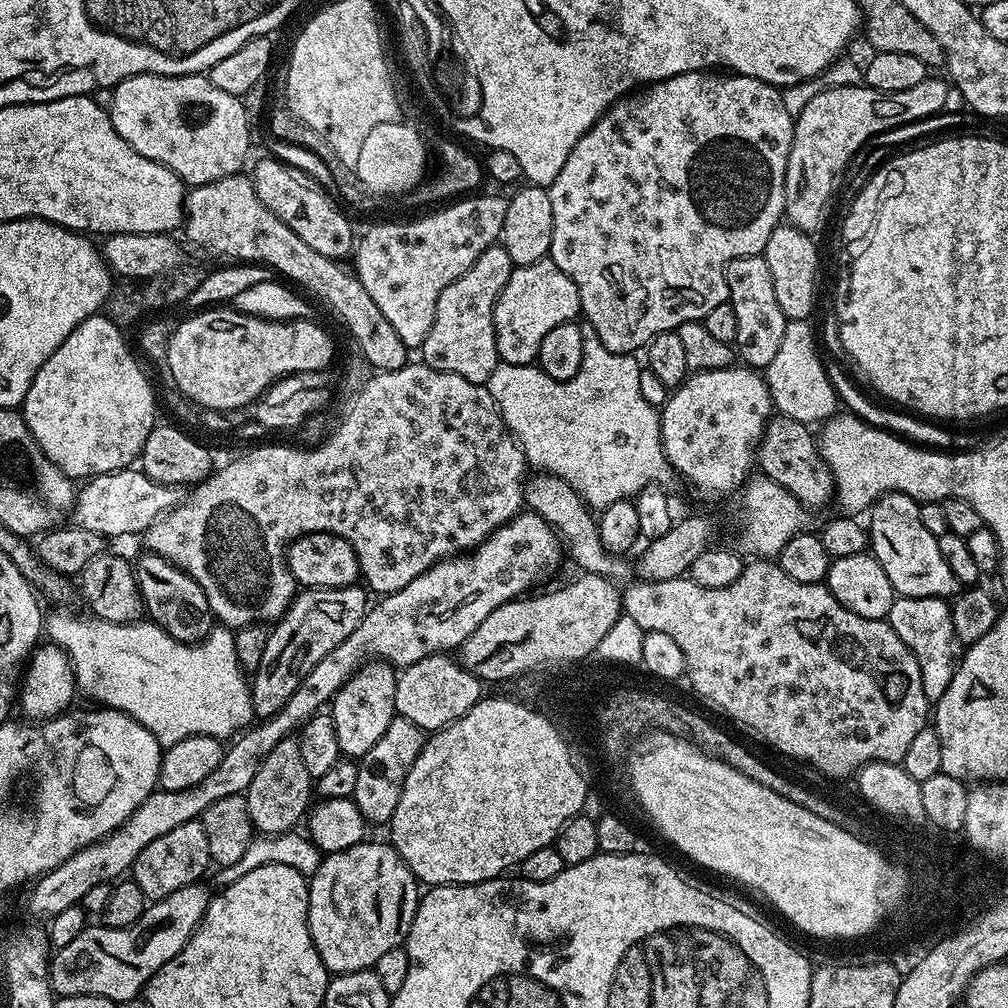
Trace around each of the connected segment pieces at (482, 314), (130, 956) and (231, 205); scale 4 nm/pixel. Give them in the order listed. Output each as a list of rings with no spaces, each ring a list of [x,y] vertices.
[[[497,242],[480,255],[478,262],[474,262],[462,278],[454,278],[454,282],[442,290],[438,310],[434,310],[434,326],[430,326],[426,342],[418,349],[423,364],[446,374],[458,374],[458,378],[466,378],[466,382],[487,385],[500,360],[496,349],[494,305],[513,267],[510,254],[506,254],[504,245]]]
[[[197,882],[190,886],[182,886],[182,890],[174,890],[174,894],[170,894],[166,898],[149,903],[148,907],[144,909],[142,918],[138,918],[136,924],[131,924],[125,928],[106,928],[103,926],[85,927],[82,934],[78,934],[78,938],[74,938],[74,942],[70,942],[70,946],[65,948],[55,949],[54,955],[50,960],[50,967],[48,970],[48,980],[52,984],[52,991],[57,997],[66,995],[102,995],[104,998],[112,999],[115,1002],[122,1000],[135,1000],[143,993],[144,987],[148,984],[148,979],[151,978],[158,970],[162,970],[162,966],[166,966],[166,962],[170,962],[170,958],[174,958],[182,950],[182,946],[186,946],[186,942],[192,937],[192,932],[199,926],[200,919],[206,914],[208,909],[208,901],[210,899],[210,892],[203,888],[203,883]]]
[[[237,174],[209,184],[195,185],[187,193],[184,211],[183,239],[188,239],[194,247],[212,256],[233,256],[231,259],[236,262],[265,265],[279,273],[285,281],[301,289],[309,288],[314,295],[328,300],[329,306],[348,327],[349,334],[356,339],[360,347],[359,355],[373,369],[389,372],[409,363],[410,349],[402,342],[402,338],[398,338],[394,326],[386,322],[374,298],[366,294],[366,286],[362,286],[362,282],[351,271],[343,272],[337,261],[306,246],[306,242],[302,242],[302,238],[298,238],[298,234],[294,234],[286,222],[274,218],[274,214],[262,206],[262,198],[258,198],[258,190],[254,190],[251,175]]]

